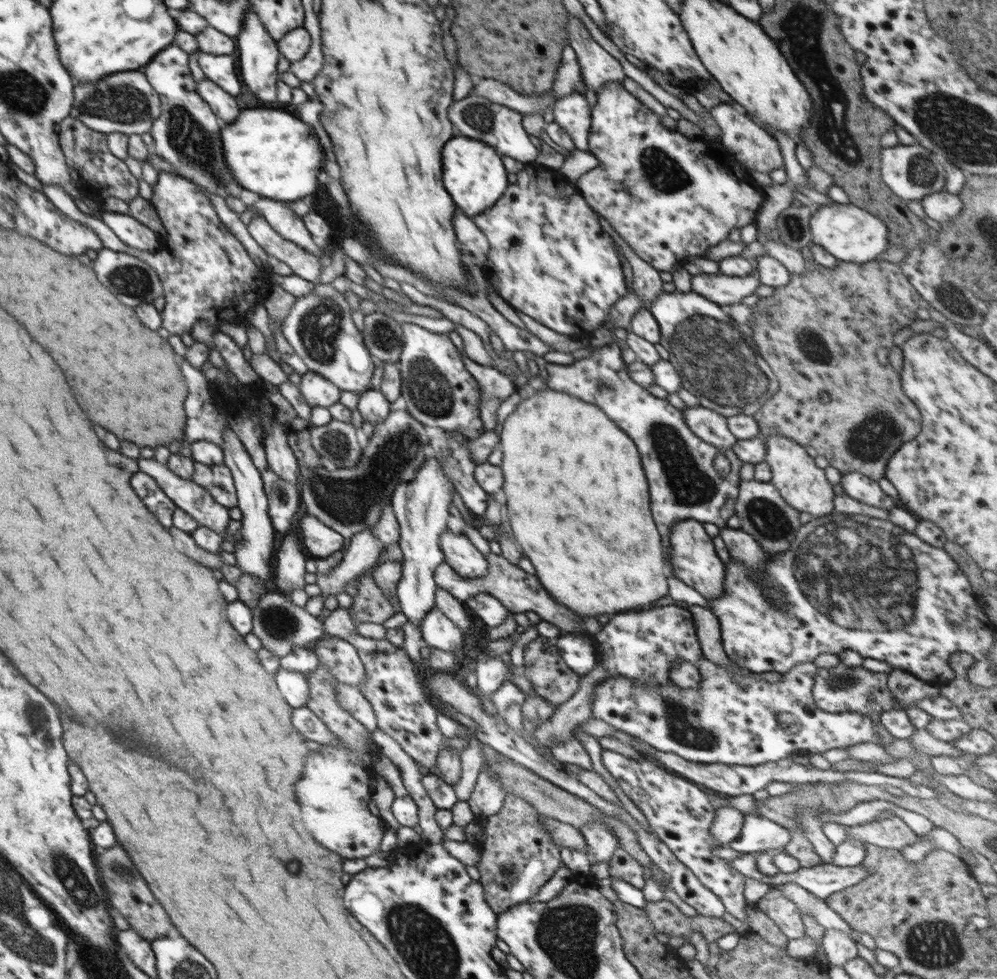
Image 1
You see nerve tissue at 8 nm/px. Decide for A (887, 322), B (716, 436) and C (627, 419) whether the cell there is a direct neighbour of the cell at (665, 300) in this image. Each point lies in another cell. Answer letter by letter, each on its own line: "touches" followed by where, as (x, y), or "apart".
A: touches (769, 367)
B: touches (712, 410)
C: apart

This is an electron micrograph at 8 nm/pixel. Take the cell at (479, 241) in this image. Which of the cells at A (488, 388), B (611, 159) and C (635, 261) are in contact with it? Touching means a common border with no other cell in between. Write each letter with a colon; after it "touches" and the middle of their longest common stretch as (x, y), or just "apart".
A: apart
B: apart
C: apart

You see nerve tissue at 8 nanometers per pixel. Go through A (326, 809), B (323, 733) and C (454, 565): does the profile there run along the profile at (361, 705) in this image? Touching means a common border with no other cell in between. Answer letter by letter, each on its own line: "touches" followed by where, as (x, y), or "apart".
A: touches (348, 711)
B: apart
C: apart

